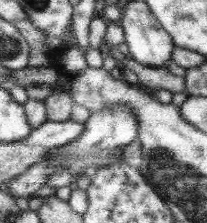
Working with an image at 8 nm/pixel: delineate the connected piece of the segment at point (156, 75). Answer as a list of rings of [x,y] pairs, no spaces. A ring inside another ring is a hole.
[[[110,47],[110,52],[112,52],[112,56],[114,56],[115,60],[120,60],[122,62],[122,66],[126,66],[128,70],[132,70],[138,76],[138,82],[140,84],[144,84],[144,86],[149,86],[150,88],[154,88],[157,92],[160,89],[169,90],[171,93],[176,92],[185,92],[187,96],[188,92],[186,92],[186,84],[184,84],[184,79],[181,76],[174,75],[168,71],[167,67],[147,67],[141,65],[136,62],[132,57],[126,57],[124,54],[120,53],[120,49],[118,47]]]

